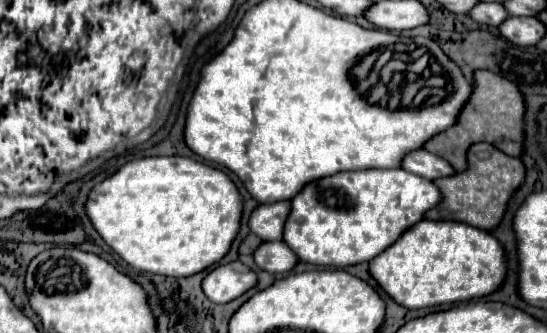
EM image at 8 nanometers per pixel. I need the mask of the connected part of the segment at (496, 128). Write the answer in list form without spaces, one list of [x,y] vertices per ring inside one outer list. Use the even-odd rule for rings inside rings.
[[[478,70],[474,78],[476,78],[474,92],[470,96],[470,102],[464,106],[458,122],[426,144],[428,152],[436,152],[444,160],[448,160],[458,172],[468,168],[466,152],[476,142],[488,142],[500,148],[502,152],[508,152],[510,156],[524,154],[524,114],[526,114],[524,94],[518,90],[514,82],[488,70]]]

